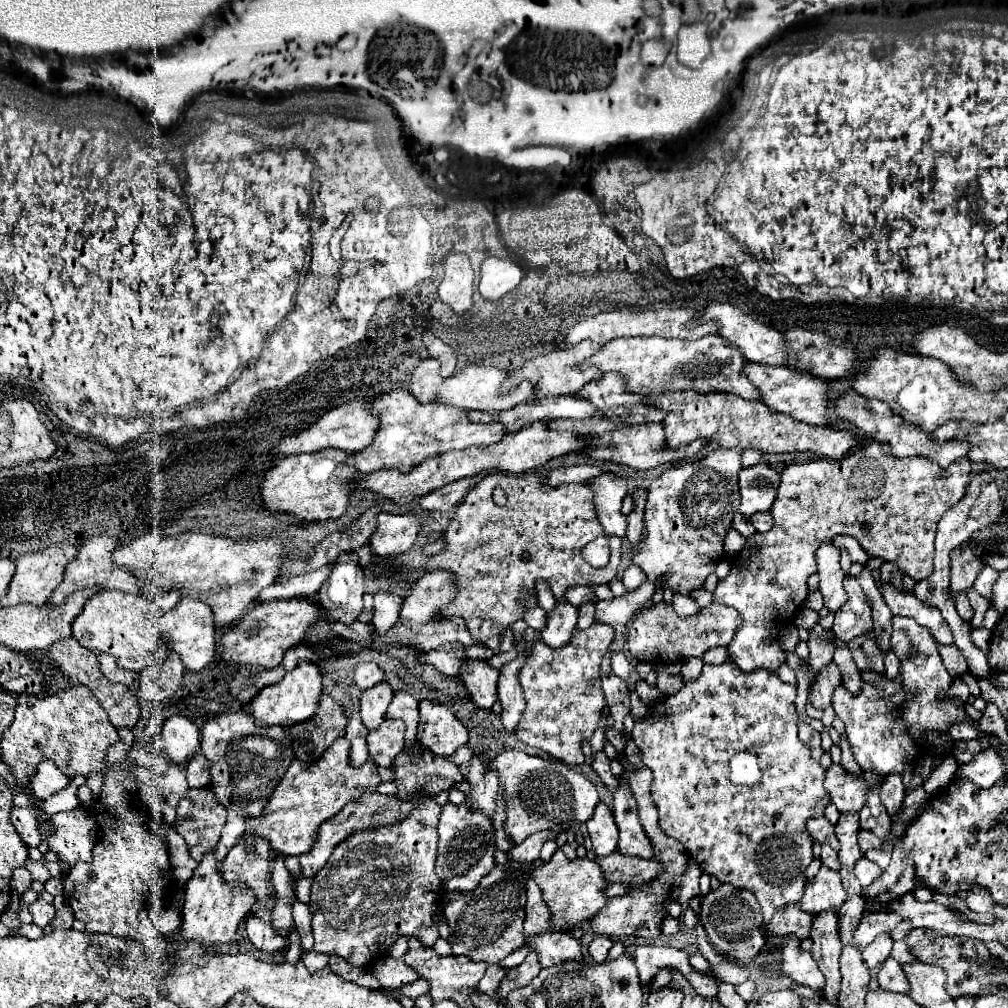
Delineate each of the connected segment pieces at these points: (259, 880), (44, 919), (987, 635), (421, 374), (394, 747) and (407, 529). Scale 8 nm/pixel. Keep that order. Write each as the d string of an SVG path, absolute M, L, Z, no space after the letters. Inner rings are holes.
M257 840L255 844L257 844L257 852L247 852L239 842L237 846L231 848L231 852L225 856L221 864L229 884L239 884L239 888L251 890L257 902L267 908L267 896L271 896L271 882L269 882L271 848L263 840Z
M37 898L37 900L29 906L29 912L33 914L33 924L37 924L37 926L41 926L41 928L45 928L45 926L53 920L53 916L55 916L53 904L49 904L49 902L41 900L41 898Z
M977 628L971 632L971 640L977 648L983 648L985 654L989 654L989 644L991 644L991 630L987 628Z
M427 358L415 368L409 390L423 404L427 404L427 402L443 402L447 406L459 406L463 410L505 410L533 398L533 387L528 382L523 382L523 386L519 386L514 391L501 396L499 394L499 386L503 384L505 378L507 378L507 374L501 368L481 366L481 364L479 366L477 364L469 364L461 372L455 372L449 378L441 378L439 362L433 360L433 358Z
M385 720L377 730L371 730L367 736L369 756L377 766L391 766L395 756L403 750L405 724L403 720Z
M389 512L377 514L377 528L369 538L375 556L405 554L421 532L421 522L415 516L395 516Z

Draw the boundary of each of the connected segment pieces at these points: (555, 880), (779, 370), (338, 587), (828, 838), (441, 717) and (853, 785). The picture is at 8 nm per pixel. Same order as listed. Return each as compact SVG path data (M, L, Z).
M557 850L551 862L541 864L541 860L535 860L535 864L531 864L529 870L531 870L531 878L539 884L543 892L543 902L551 912L551 924L549 924L551 930L567 930L579 922L591 920L607 904L607 898L603 896L603 888L609 882L603 880L603 872L595 860L589 858L569 860L561 850Z
M745 364L743 374L751 380L751 384L759 390L759 400L781 414L789 414L791 418L815 424L815 426L827 426L831 422L829 418L829 400L827 400L827 382L809 376L807 372L793 372L789 366L765 366L765 364Z
M345 552L337 558L331 576L323 582L317 602L333 620L353 624L363 610L363 582L357 554Z
M817 818L817 820L807 820L807 832L809 836L819 842L819 844L829 844L835 852L839 850L839 840L833 832L833 824L827 818Z
M419 702L419 742L437 756L451 756L469 740L467 728L443 704Z
M831 764L825 776L825 788L831 796L831 802L843 814L855 814L865 806L869 788L861 776L851 776L843 770L841 764Z

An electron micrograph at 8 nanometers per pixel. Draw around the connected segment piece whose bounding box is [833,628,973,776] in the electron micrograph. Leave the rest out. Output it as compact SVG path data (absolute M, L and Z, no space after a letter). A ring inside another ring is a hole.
M893 628L891 646L901 660L901 672L897 678L889 680L881 676L877 682L863 682L859 696L853 696L845 686L841 686L833 696L833 710L847 728L855 760L863 770L873 770L881 776L903 772L905 762L913 762L915 754L919 754L925 730L943 734L951 724L973 722L965 714L961 700L939 698L939 694L949 690L953 678L943 668L937 642L927 628ZM911 652L917 652L917 656L911 656ZM903 740L909 744L903 744Z

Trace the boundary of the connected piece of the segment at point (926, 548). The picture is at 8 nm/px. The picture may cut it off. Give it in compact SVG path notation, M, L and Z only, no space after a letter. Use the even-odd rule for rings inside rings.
M867 440L865 444L851 448L851 452L847 452L847 456L841 460L821 458L787 466L781 472L781 486L775 504L771 506L771 516L775 520L773 530L747 538L747 544L733 560L731 574L725 580L719 580L713 594L713 602L733 606L741 616L741 626L727 646L729 660L743 672L751 672L755 668L777 670L787 662L785 650L779 644L779 632L789 622L793 622L793 618L803 608L803 602L809 594L807 578L817 572L815 550L823 542L833 542L833 538L839 534L853 536L867 554L897 564L917 582L931 576L937 522L963 498L969 476L971 462L967 458L955 460L949 464L949 468L939 468L939 464L925 458L895 458L887 444L875 440Z

